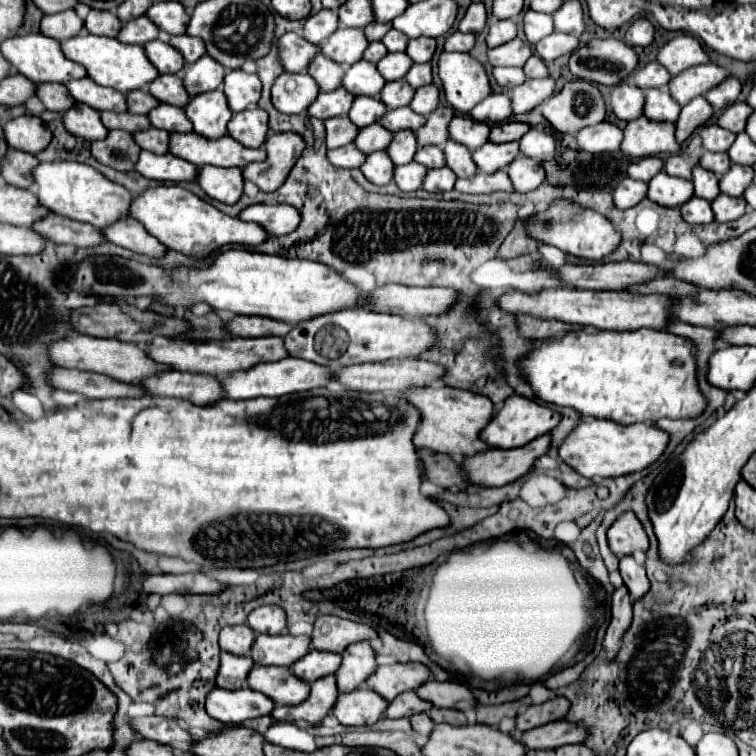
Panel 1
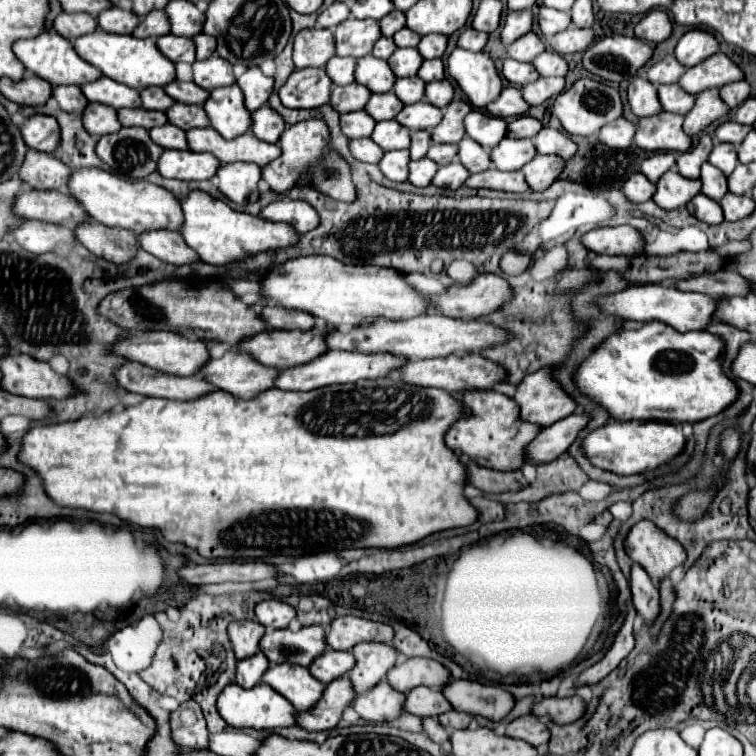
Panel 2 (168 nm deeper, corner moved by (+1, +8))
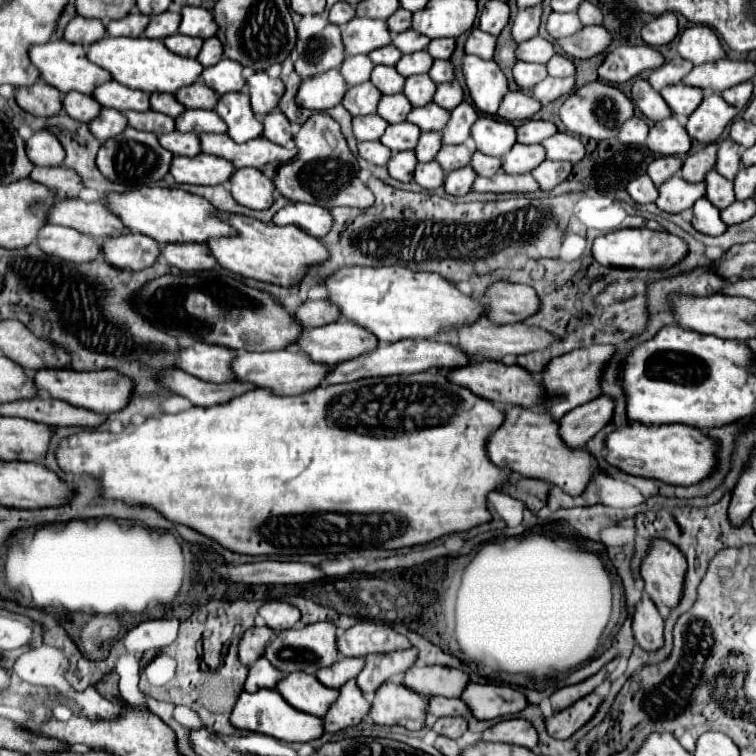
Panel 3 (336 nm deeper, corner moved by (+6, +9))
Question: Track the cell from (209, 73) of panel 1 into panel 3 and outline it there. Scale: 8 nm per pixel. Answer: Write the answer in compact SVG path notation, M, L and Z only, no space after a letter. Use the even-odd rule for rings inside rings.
M221 59L217 65L207 67L201 77L203 77L203 83L219 95L225 95L229 91L241 91L245 87L243 65L239 65L233 59L231 61Z

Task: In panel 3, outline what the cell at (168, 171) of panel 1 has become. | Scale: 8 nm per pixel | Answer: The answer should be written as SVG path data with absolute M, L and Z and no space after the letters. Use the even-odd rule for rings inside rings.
M199 153L197 157L175 157L171 165L171 175L177 183L193 185L221 185L227 183L235 167L227 159L217 155Z

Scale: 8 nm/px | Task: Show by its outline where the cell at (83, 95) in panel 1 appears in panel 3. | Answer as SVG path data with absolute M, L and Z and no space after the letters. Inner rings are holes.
M109 81L109 83L99 85L93 91L93 97L97 97L97 101L101 101L103 107L113 107L121 113L125 113L125 111L149 111L151 109L149 93L125 87L117 81Z

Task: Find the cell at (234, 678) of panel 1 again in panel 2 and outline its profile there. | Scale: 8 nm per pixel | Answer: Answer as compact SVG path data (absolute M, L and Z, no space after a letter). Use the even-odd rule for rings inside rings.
M258 652L258 654L250 656L250 658L238 660L236 662L236 684L242 686L242 688L256 686L266 668L268 668L268 660L266 660L266 656L262 652Z

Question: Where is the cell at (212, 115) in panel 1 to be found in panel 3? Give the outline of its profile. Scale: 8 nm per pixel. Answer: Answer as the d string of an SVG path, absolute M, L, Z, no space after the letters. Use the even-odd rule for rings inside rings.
M235 91L235 93L221 95L215 111L227 123L229 127L227 135L233 137L233 141L245 143L245 141L251 141L263 135L263 123L255 119L255 113L249 105L247 91Z

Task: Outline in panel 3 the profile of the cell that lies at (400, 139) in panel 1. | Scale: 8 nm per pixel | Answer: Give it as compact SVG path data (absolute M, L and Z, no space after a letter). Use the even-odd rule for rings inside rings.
M433 131L433 133L423 133L423 135L421 135L421 141L419 141L417 149L415 149L417 159L419 159L421 163L429 163L429 161L433 161L435 155L439 153L441 145L443 145L443 141L441 141L441 133L435 133L435 131Z

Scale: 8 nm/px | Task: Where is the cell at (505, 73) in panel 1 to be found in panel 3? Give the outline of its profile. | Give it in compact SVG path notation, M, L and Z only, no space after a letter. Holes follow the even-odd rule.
M517 61L515 67L513 67L513 77L515 77L515 83L521 87L521 89L531 89L533 85L537 85L539 81L543 81L547 77L547 69L545 65L539 65L539 63L525 63L525 61Z

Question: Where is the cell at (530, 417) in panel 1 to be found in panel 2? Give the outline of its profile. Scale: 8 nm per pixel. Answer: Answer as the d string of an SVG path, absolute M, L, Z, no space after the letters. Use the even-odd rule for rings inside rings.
M540 368L528 374L516 388L516 404L520 406L520 420L550 426L576 410L576 402L550 378L550 368Z

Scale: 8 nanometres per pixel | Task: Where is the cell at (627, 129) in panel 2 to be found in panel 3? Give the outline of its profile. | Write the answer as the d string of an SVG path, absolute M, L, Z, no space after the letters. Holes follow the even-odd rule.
M633 117L633 119L625 121L625 125L621 127L619 139L627 145L641 145L647 139L647 133L649 133L649 125L643 119Z

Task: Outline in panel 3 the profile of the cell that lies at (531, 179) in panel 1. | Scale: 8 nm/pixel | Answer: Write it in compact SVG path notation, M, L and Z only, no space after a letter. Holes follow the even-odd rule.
M545 159L537 169L531 171L531 175L541 185L541 191L551 191L559 183L563 183L571 175L573 163L569 161L549 161Z

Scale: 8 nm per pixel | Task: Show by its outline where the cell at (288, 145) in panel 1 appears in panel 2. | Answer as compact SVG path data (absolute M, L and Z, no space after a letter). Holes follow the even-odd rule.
M318 118L304 120L294 126L286 126L278 140L282 154L276 160L272 160L268 166L262 166L262 180L266 180L270 188L280 194L292 188L300 176L310 172L312 182L316 184L320 192L344 202L354 200L354 184L350 178L350 166L344 160L340 160L336 154L326 156L326 142L328 142L328 126L320 122Z

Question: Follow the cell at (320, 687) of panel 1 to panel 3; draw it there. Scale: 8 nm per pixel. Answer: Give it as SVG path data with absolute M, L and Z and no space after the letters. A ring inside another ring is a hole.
M355 679L347 681L341 689L341 697L333 703L333 709L323 717L325 719L325 731L335 733L353 725L359 725L367 719L371 703L363 697L361 689L357 687Z

